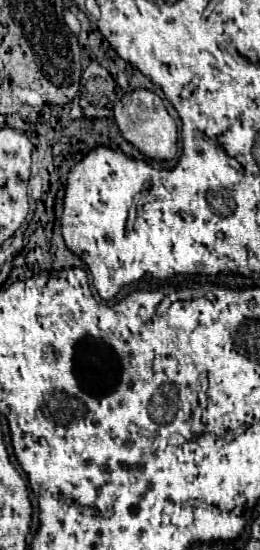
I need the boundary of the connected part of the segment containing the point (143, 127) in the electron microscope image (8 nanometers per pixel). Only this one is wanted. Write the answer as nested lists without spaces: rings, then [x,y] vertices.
[[[134,89],[126,93],[116,105],[114,105],[114,117],[116,123],[132,145],[136,145],[146,157],[150,159],[172,159],[176,155],[176,141],[178,141],[178,127],[176,121],[170,117],[164,101],[158,93],[150,89]]]

